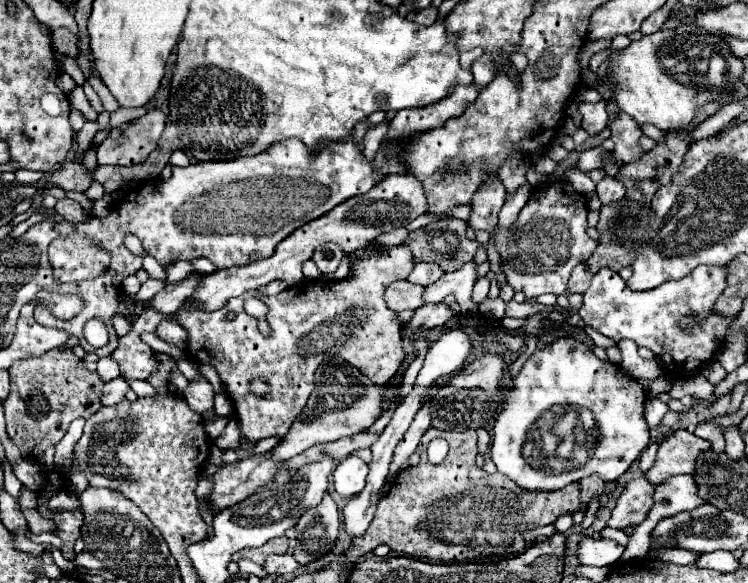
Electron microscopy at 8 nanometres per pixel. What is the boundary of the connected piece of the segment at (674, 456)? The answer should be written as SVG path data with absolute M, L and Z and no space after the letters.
M680 428L670 438L661 442L656 464L646 472L646 476L649 481L658 485L673 475L693 474L698 454L706 452L708 448L708 440L702 440Z

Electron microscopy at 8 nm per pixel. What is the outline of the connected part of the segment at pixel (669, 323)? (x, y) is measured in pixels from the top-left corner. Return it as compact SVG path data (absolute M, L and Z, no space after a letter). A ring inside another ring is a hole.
M700 266L680 280L670 280L666 284L660 284L658 288L644 292L632 292L616 272L612 272L610 268L602 268L592 278L592 284L584 294L584 306L578 310L578 314L588 326L612 338L614 342L630 338L638 346L652 350L664 366L682 368L684 372L694 374L704 368L726 342L730 316L722 316L714 310L714 304L724 290L724 266ZM688 312L706 316L706 322L702 326L696 326L690 334L682 334L682 330L678 328L678 320Z

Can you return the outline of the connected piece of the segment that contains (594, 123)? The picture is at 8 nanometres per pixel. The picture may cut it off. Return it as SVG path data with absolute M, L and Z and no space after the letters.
M600 100L596 104L580 104L580 114L582 114L582 128L590 134L596 136L608 126L608 112L606 112L606 102Z

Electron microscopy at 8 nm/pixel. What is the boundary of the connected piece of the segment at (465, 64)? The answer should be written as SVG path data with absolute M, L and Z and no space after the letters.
M474 48L474 50L464 50L464 52L460 52L460 64L462 64L462 68L470 68L472 62L482 56L482 52L484 52L482 48Z

